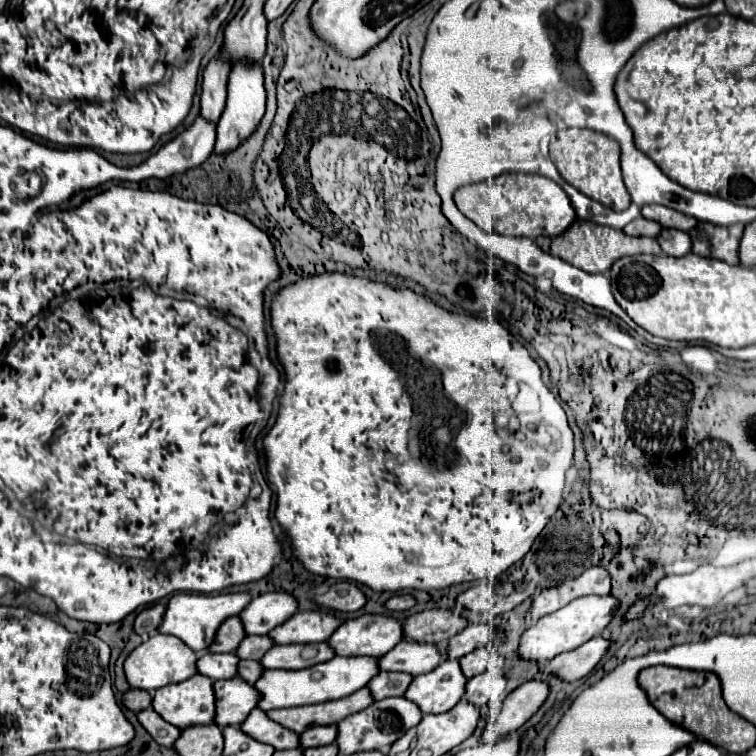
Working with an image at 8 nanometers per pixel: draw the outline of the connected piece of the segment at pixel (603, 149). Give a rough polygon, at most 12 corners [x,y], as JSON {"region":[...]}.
{"region":[[561,127],[547,148],[561,177],[613,211],[631,203],[619,143]]}

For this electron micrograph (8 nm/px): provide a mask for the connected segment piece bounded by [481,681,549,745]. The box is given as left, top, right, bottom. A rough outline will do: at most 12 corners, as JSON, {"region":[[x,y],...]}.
{"region":[[527,681],[505,697],[481,743],[521,729],[543,705],[545,681]]}

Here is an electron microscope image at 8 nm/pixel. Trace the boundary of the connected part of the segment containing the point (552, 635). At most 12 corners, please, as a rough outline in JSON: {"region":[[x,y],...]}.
{"region":[[587,595],[541,617],[517,655],[543,663],[579,647],[613,619],[619,601]]}

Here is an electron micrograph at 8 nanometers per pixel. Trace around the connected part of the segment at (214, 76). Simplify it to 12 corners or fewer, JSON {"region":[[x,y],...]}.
{"region":[[217,59],[203,71],[201,117],[217,123],[227,97],[229,65]]}

